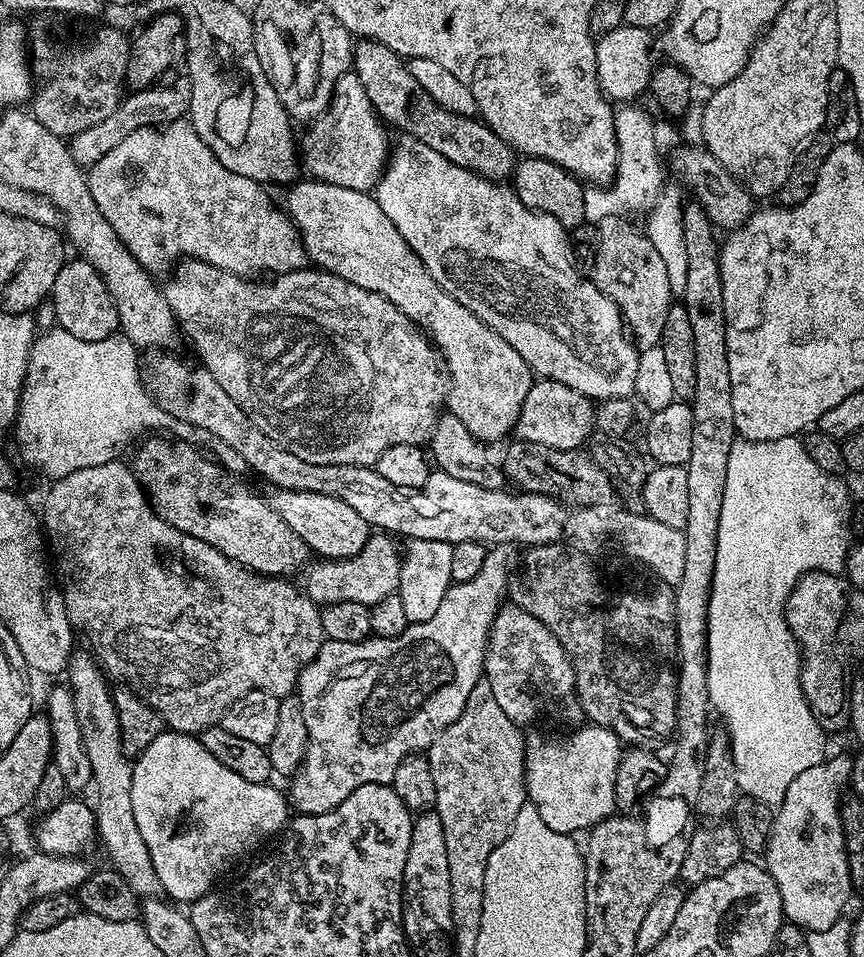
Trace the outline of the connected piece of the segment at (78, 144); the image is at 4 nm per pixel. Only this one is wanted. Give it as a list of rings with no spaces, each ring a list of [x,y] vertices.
[[[181,78],[172,88],[170,86],[153,86],[150,88],[141,88],[125,95],[120,101],[120,105],[98,126],[90,126],[90,130],[82,130],[82,134],[71,137],[70,147],[72,156],[76,159],[77,164],[81,166],[90,166],[106,154],[106,150],[114,150],[126,134],[130,134],[139,128],[151,128],[153,126],[163,126],[183,120],[189,115],[191,106],[191,82],[188,78]]]

